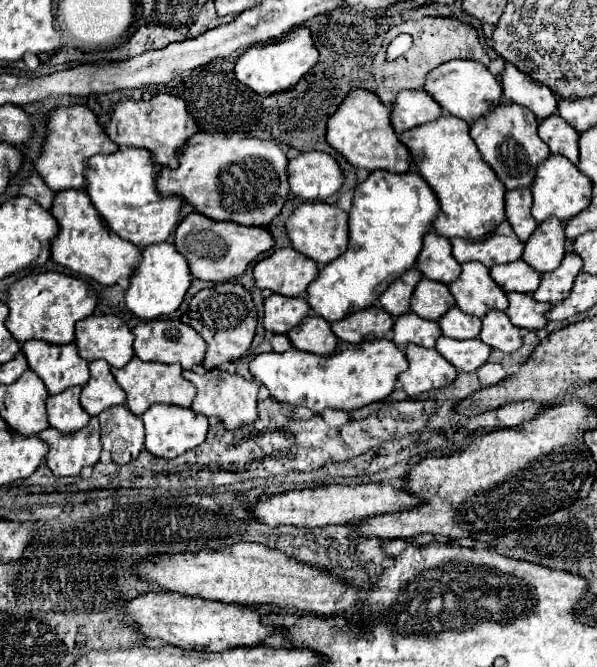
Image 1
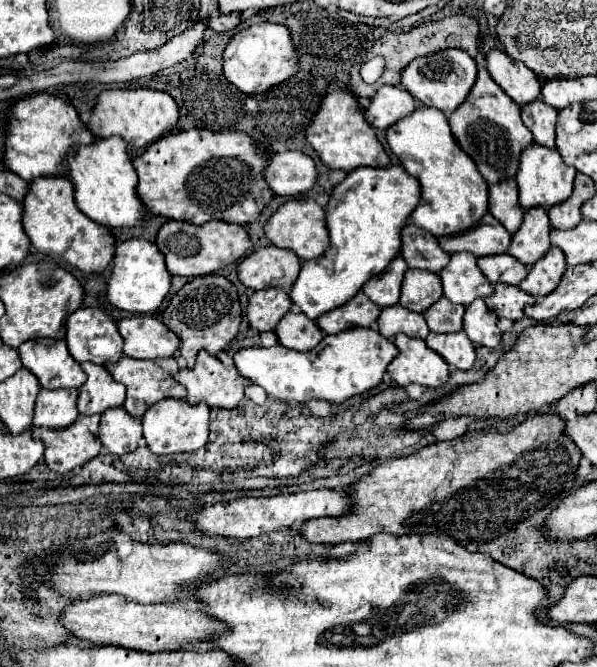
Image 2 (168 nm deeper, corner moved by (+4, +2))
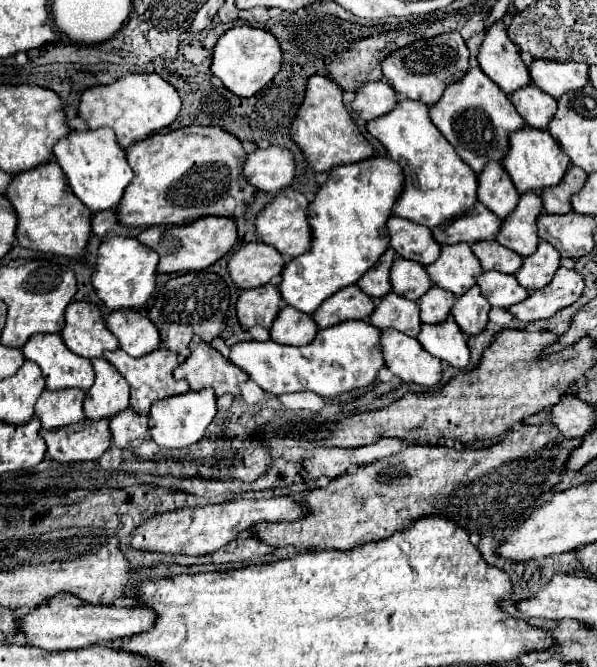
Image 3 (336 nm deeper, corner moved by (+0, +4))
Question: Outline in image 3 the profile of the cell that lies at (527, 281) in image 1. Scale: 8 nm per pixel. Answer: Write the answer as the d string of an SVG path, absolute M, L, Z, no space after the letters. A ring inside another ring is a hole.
M474 243L472 245L474 255L480 259L480 265L484 271L502 271L502 273L516 273L522 265L522 257L500 243Z

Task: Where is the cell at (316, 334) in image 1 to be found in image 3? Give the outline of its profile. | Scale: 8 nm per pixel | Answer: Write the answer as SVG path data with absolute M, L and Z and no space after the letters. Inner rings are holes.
M282 307L270 327L270 339L282 345L306 345L314 339L316 331L318 325L310 315L304 315L294 307Z

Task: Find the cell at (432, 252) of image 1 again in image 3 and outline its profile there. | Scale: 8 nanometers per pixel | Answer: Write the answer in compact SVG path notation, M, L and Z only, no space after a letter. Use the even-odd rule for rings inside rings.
M390 217L386 227L390 235L390 247L396 251L398 257L412 259L422 265L430 265L438 259L440 245L436 243L428 227L400 217Z

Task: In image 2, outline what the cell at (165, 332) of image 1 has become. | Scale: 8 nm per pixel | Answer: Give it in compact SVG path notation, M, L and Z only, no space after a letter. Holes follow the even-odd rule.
M136 315L118 321L118 331L124 337L124 353L132 359L174 357L180 341L154 315Z

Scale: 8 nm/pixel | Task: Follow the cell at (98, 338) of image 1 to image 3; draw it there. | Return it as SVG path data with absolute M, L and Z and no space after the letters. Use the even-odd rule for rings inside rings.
M72 301L66 307L66 325L60 337L70 351L86 359L118 349L118 339L106 329L100 307L86 301Z

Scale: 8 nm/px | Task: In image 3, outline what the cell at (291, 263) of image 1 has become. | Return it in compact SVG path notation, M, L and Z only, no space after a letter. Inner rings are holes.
M244 243L228 259L228 273L236 287L254 289L272 283L280 277L284 257L264 243Z

